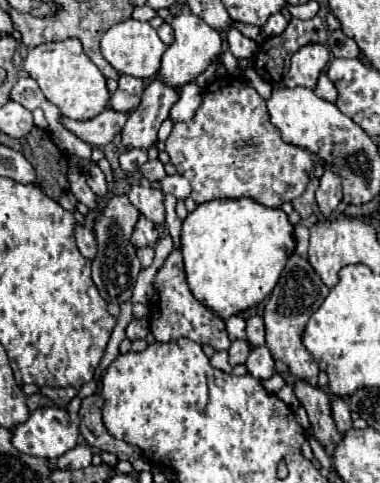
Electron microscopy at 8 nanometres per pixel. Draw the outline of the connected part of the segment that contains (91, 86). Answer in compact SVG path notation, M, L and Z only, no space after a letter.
M78 40L40 44L32 48L24 60L24 70L38 82L44 96L56 104L66 118L90 120L108 106L110 92L106 88L106 80L98 66L82 52L82 44Z

